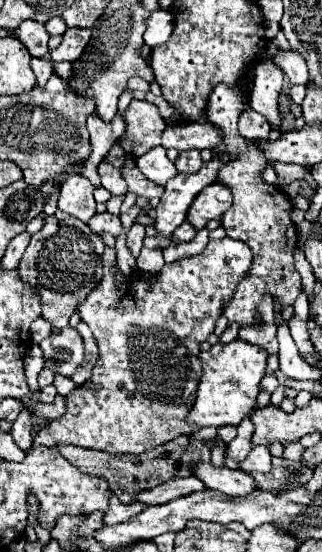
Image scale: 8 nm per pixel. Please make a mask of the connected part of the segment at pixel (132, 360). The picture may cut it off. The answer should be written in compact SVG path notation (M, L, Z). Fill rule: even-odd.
M230 237L210 241L200 255L184 257L172 265L164 265L164 269L158 273L158 283L152 287L142 281L134 281L132 277L126 277L124 283L118 285L114 275L110 273L110 267L116 263L116 251L106 247L102 259L102 281L78 307L82 321L88 323L100 347L100 357L94 365L92 379L66 397L66 413L42 427L36 433L32 447L44 445L58 449L58 445L62 443L72 443L78 447L100 449L108 453L138 455L180 435L198 431L198 427L186 423L186 415L196 399L196 387L202 375L202 367L198 361L200 341L206 341L208 335L214 331L214 323L222 315L224 303L232 297L236 283L248 273L252 251L246 243Z

